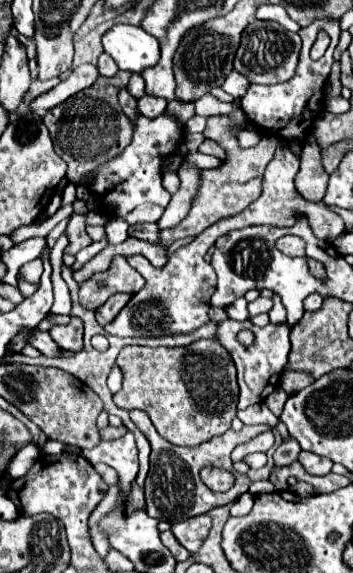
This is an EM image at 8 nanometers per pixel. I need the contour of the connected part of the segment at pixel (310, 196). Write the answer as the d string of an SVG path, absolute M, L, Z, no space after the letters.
M309 132L303 142L301 170L297 174L295 184L297 184L297 190L301 192L301 196L305 196L311 202L323 200L325 190L327 190L327 180L329 180L329 174L321 166L319 152L321 152L321 148L319 148L315 136Z

